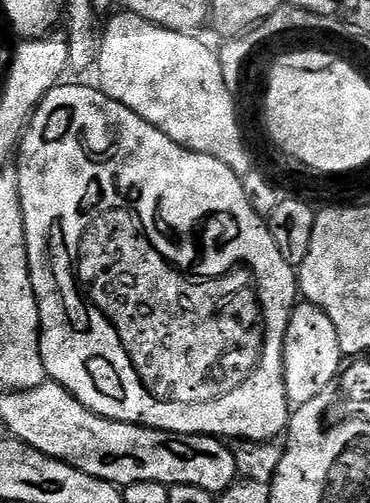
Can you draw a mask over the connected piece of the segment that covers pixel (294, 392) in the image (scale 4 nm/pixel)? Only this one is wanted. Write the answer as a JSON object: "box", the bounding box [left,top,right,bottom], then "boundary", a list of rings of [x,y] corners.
{"box":[284,301,342,407],"boundary":[[[301,301],[292,312],[292,319],[286,328],[286,340],[284,341],[284,383],[288,393],[288,401],[293,407],[306,404],[314,400],[314,396],[325,393],[329,389],[328,385],[337,381],[342,370],[342,355],[338,344],[338,328],[334,328],[334,320],[322,312],[313,302]]]}

